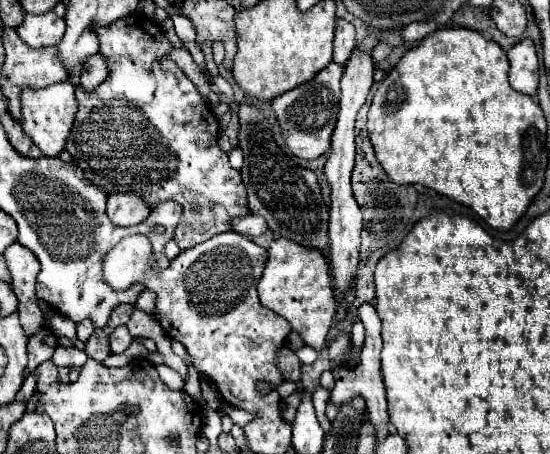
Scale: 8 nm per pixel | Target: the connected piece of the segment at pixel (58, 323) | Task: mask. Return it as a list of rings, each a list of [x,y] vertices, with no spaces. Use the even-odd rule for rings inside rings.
[[[55,312],[50,319],[51,330],[70,339],[78,349],[85,349],[85,345],[76,336],[76,323],[66,316]]]

